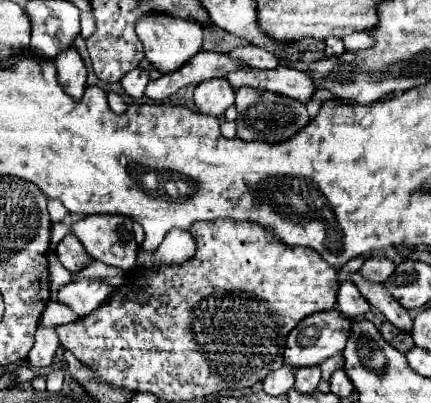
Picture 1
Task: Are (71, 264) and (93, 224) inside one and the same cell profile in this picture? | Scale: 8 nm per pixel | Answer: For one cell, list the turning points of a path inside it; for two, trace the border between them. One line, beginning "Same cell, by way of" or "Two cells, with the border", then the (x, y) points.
Two cells, with the border (55, 252), (58, 243), (64, 239), (64, 236), (67, 233), (73, 233), (93, 260)

